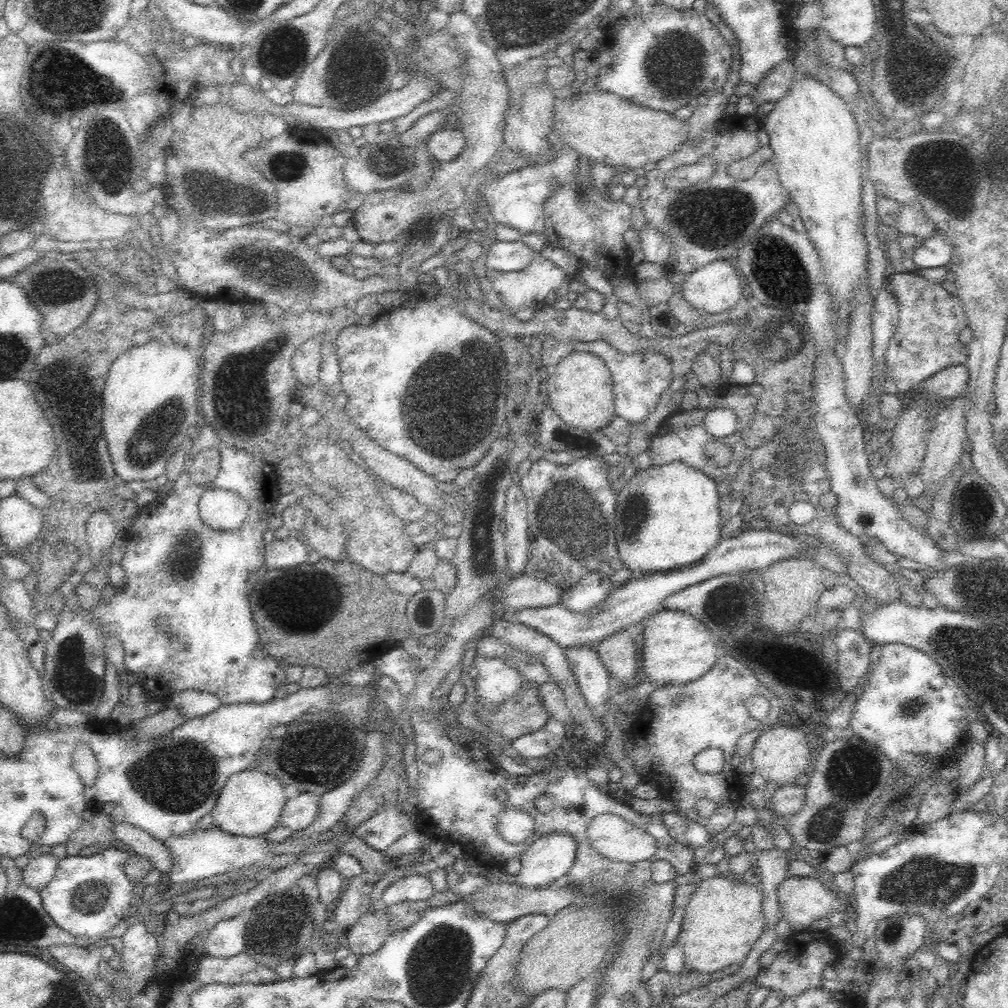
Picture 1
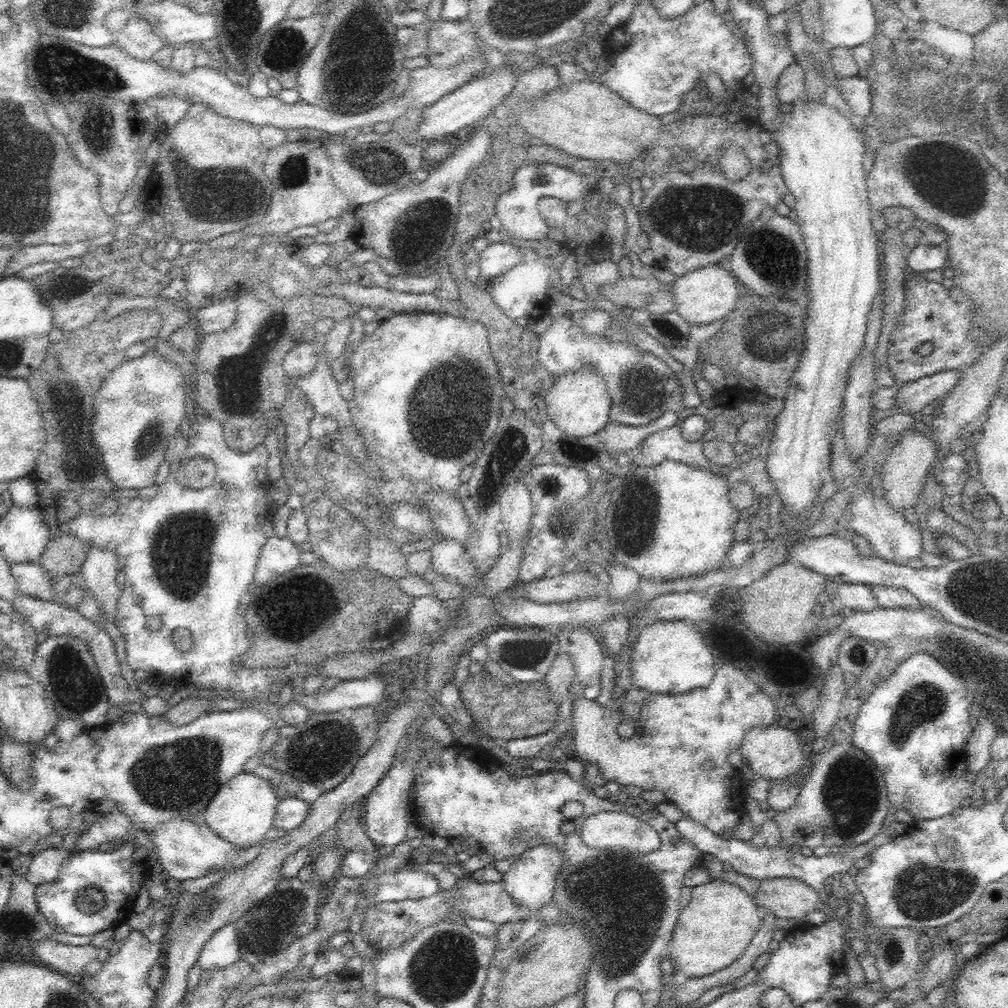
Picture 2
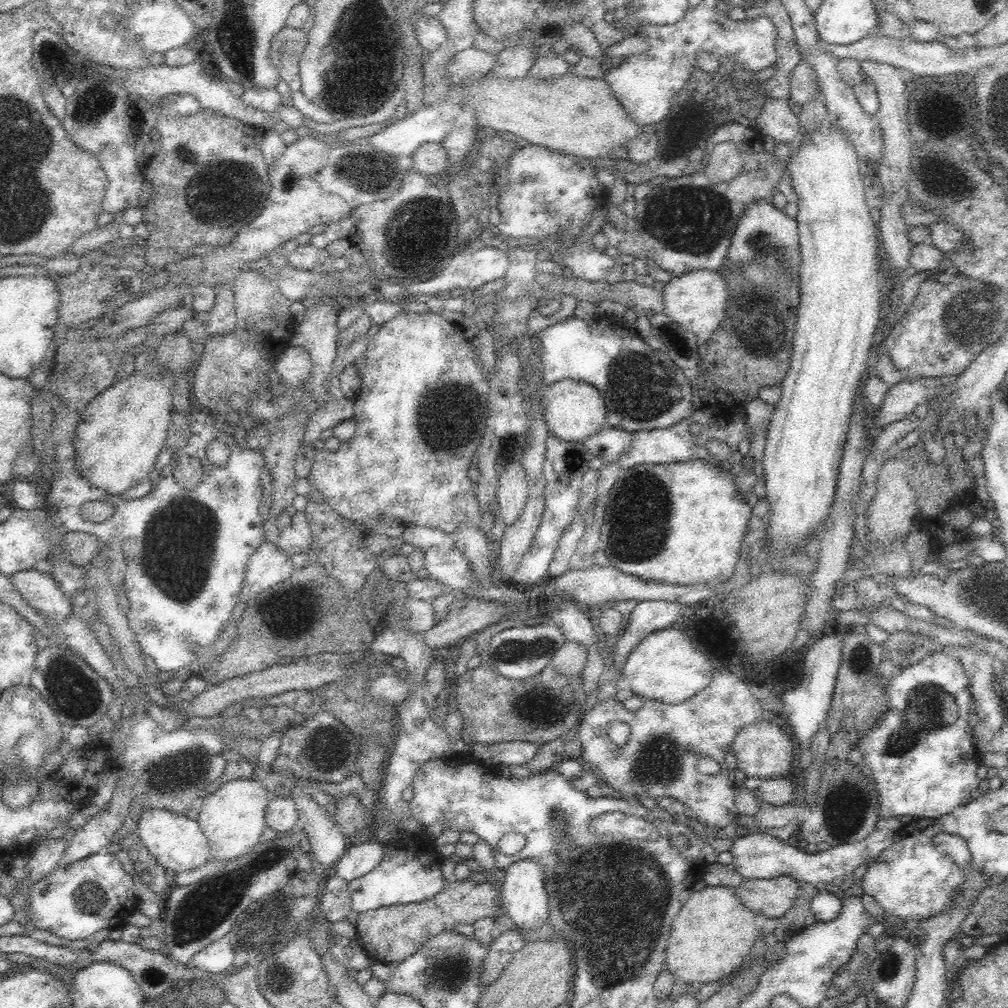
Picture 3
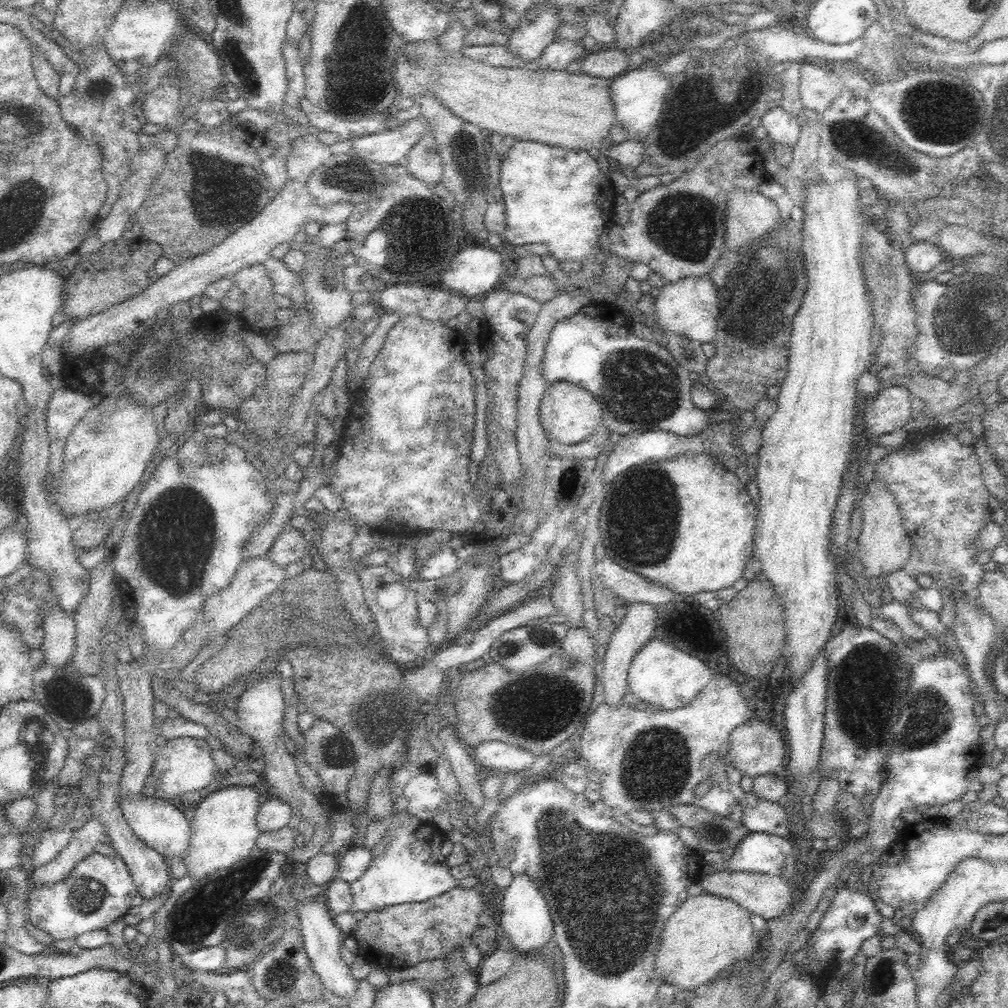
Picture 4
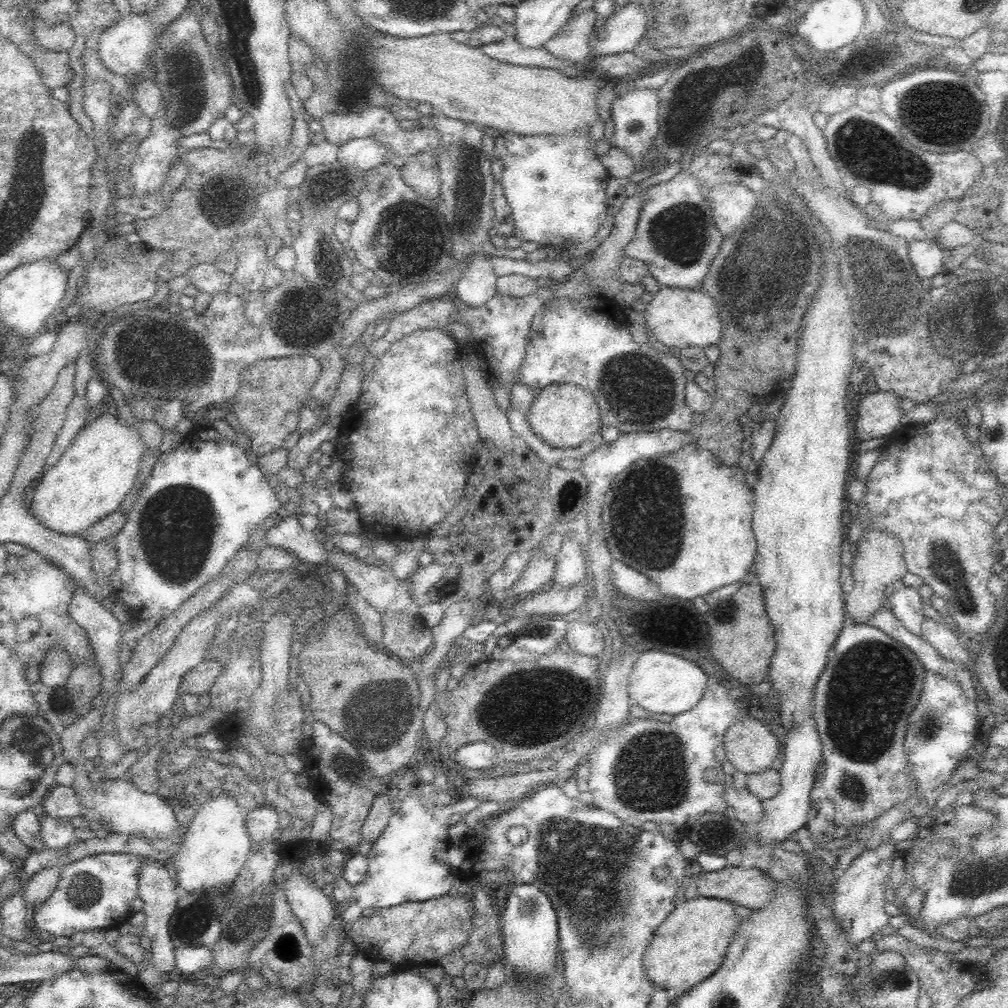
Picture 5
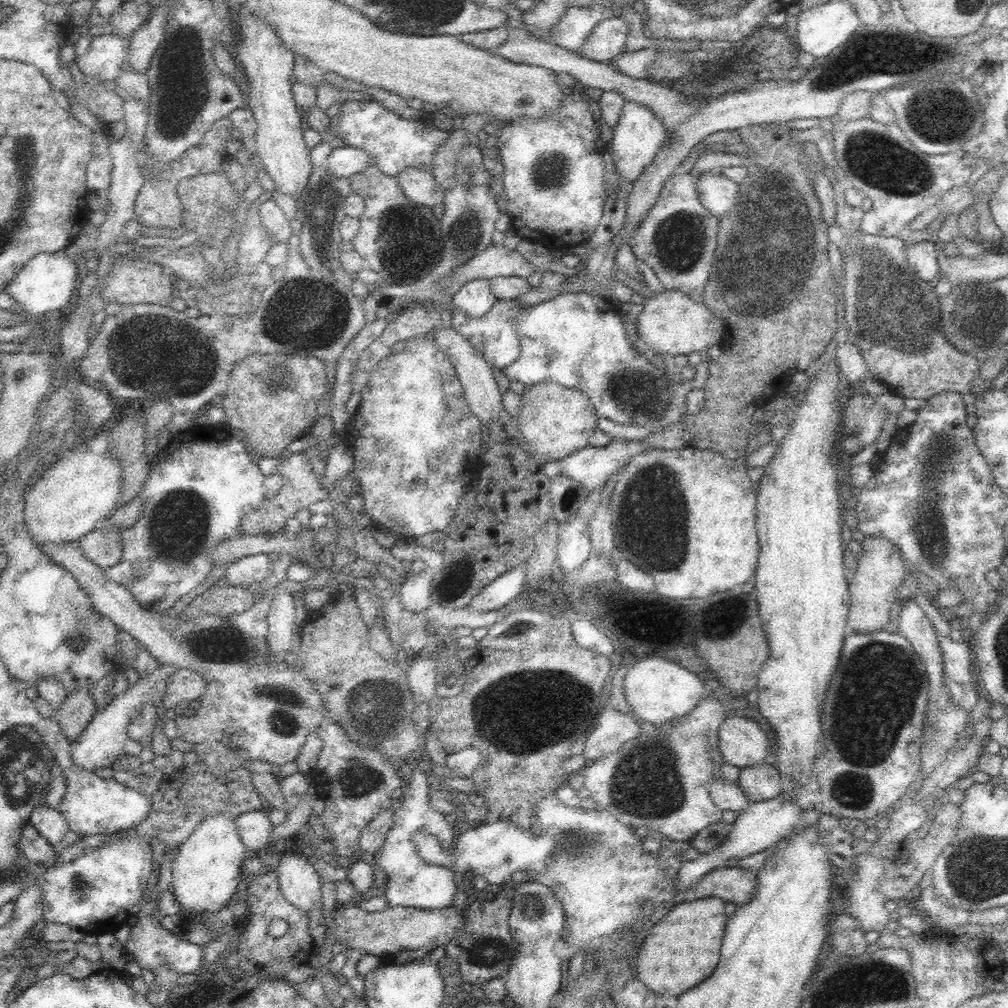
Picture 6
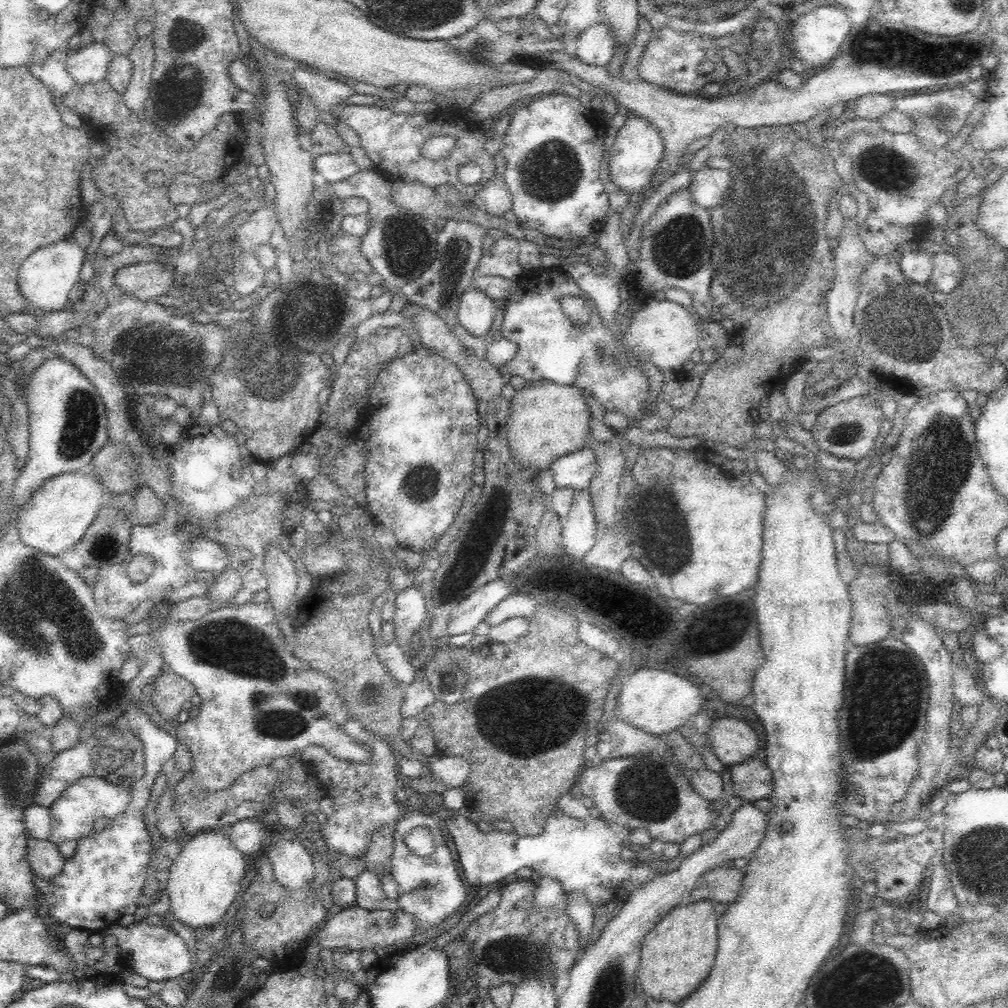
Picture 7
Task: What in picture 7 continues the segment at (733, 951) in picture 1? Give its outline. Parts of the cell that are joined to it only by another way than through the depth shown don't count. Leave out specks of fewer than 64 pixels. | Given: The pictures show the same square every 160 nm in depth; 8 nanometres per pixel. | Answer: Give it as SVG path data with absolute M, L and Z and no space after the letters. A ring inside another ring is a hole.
M704 900L674 908L646 934L642 942L642 962L638 968L638 982L646 994L656 1000L680 1002L692 994L700 982L704 982L714 966L718 946L716 920L719 915L715 906L711 901Z

